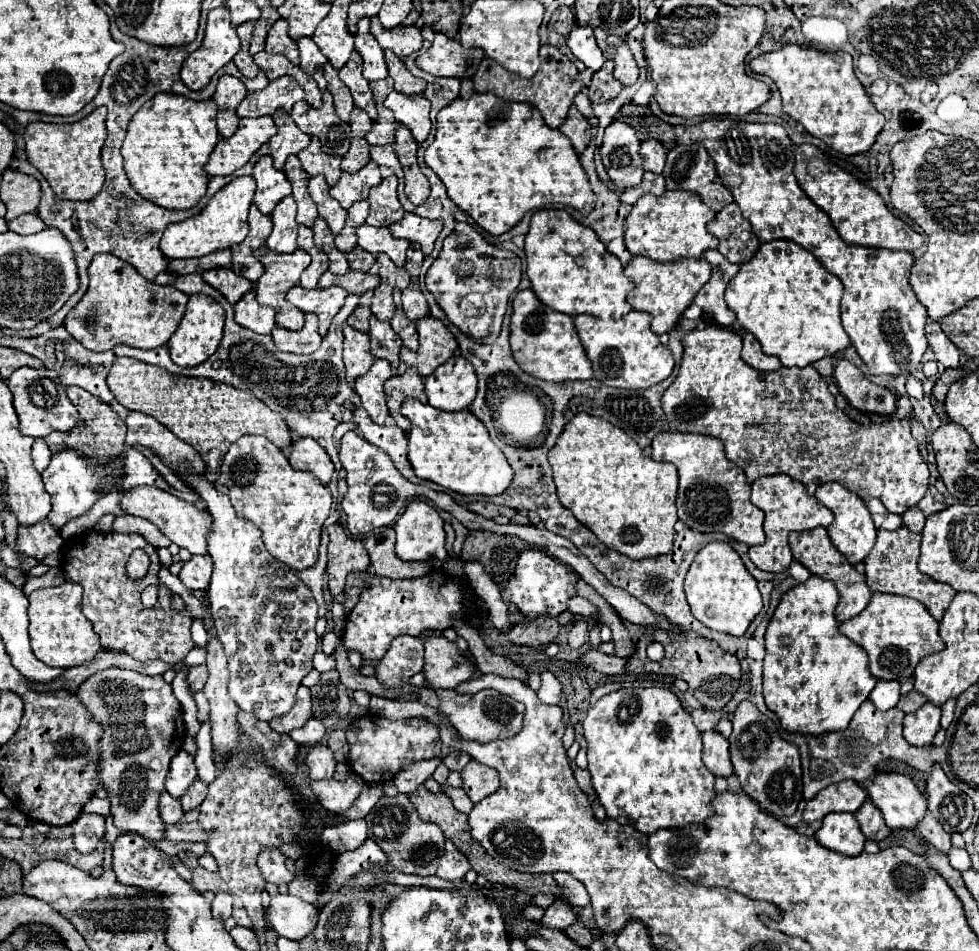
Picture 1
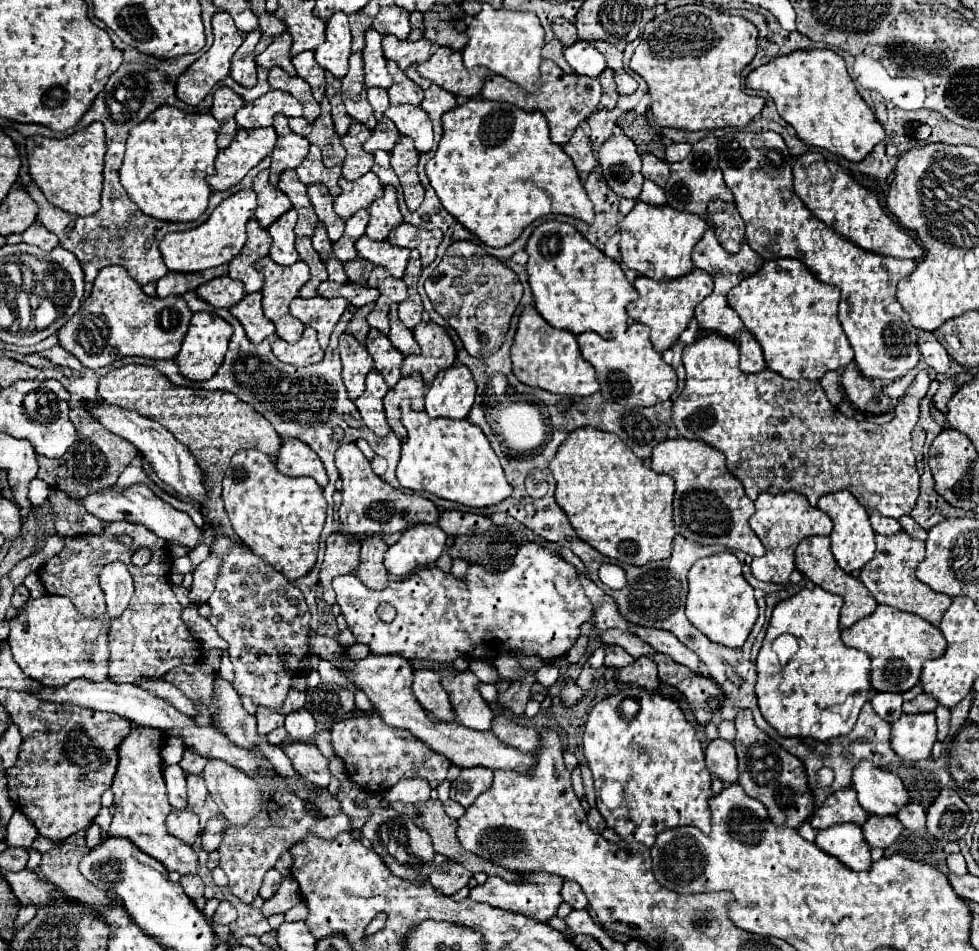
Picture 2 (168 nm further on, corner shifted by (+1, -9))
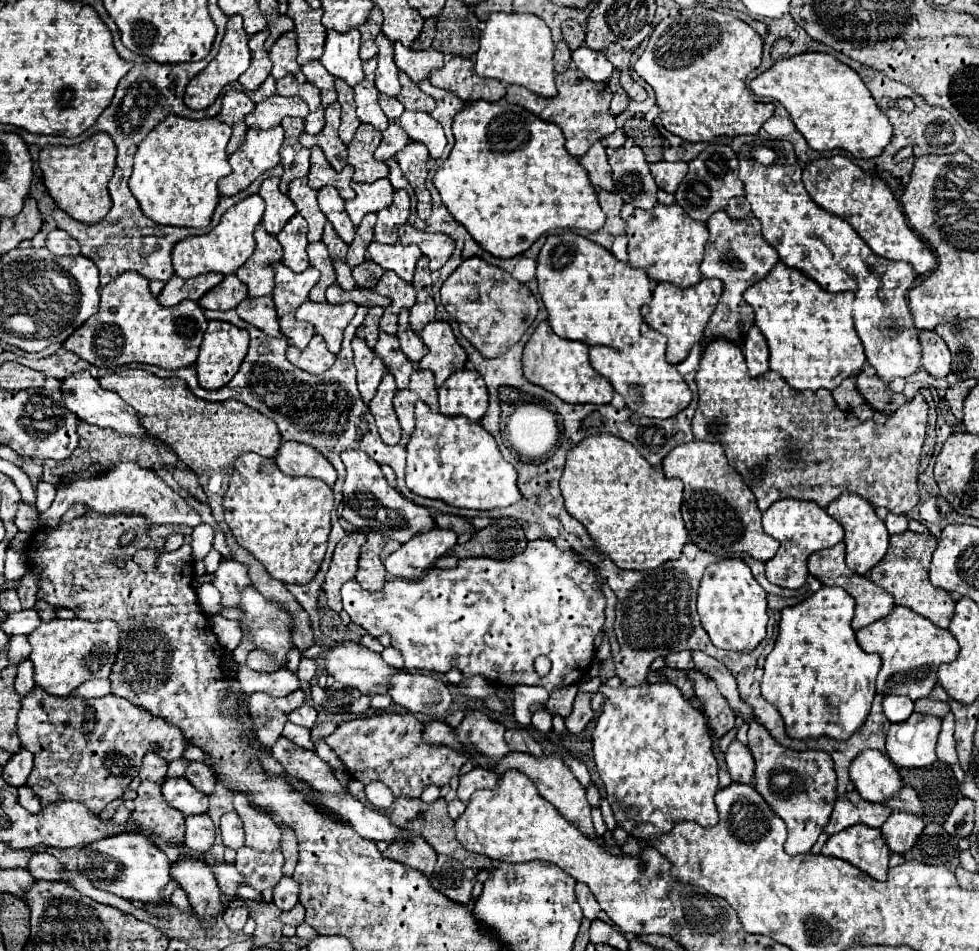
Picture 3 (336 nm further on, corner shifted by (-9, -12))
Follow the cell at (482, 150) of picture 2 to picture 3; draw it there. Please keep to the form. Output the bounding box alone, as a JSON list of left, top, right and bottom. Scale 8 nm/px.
[434,100,606,256]

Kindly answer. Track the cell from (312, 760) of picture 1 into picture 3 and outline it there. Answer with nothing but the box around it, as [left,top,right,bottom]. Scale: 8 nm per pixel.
[270,736,346,794]

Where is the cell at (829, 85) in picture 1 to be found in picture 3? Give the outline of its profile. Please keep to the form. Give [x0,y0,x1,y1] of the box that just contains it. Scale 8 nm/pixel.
[750,52,892,158]

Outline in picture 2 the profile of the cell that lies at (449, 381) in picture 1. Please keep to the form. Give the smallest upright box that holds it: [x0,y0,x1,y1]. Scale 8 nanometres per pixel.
[426,363,476,419]

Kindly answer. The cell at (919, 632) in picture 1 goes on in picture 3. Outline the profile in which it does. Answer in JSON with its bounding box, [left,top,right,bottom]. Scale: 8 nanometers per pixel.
[856,606,958,700]

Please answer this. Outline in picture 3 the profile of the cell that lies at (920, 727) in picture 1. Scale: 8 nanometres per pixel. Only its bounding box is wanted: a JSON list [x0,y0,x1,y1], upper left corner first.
[886,714,942,768]

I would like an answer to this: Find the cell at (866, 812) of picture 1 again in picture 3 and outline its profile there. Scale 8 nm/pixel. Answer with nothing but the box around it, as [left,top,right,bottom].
[880,812,924,854]

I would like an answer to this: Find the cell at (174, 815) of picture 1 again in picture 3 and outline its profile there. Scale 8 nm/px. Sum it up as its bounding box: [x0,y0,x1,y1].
[184,816,216,852]

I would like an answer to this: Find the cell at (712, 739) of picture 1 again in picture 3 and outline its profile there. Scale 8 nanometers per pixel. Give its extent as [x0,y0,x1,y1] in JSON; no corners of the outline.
[726,740,754,784]

